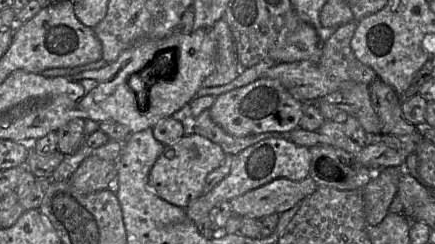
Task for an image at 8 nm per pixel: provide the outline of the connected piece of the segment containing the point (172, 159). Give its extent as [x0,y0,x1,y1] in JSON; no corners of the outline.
[149,134,225,209]

